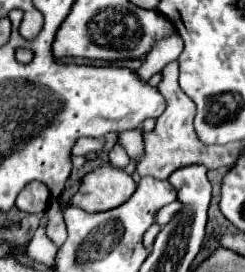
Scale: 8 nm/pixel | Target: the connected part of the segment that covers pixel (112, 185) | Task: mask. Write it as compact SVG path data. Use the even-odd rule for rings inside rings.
M103 165L93 169L81 179L79 191L69 199L71 207L85 209L89 213L109 211L125 203L135 191L135 181L123 169Z

